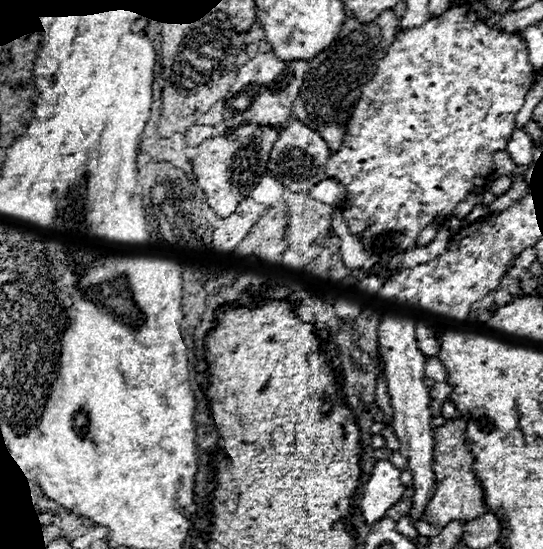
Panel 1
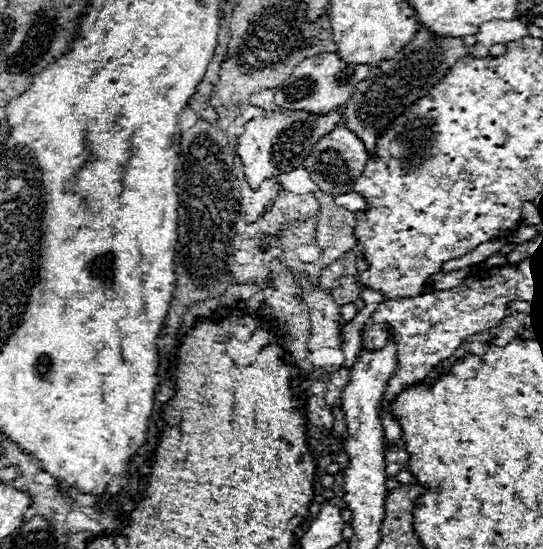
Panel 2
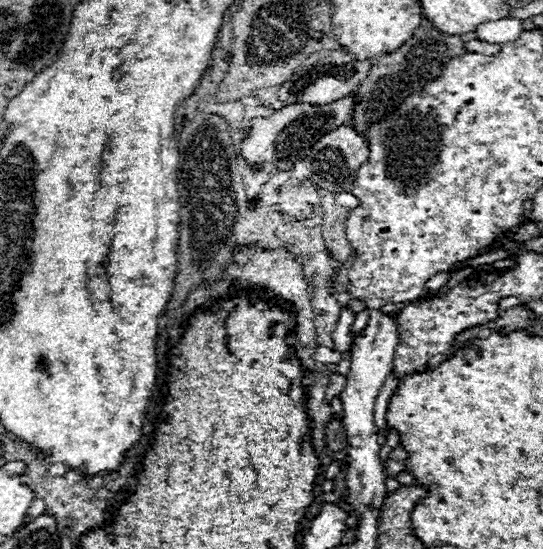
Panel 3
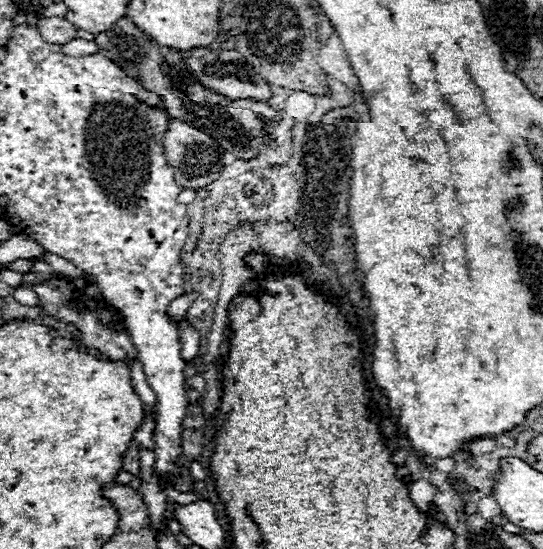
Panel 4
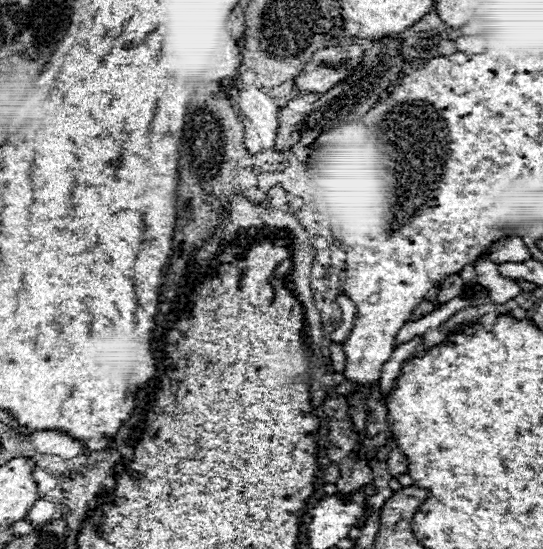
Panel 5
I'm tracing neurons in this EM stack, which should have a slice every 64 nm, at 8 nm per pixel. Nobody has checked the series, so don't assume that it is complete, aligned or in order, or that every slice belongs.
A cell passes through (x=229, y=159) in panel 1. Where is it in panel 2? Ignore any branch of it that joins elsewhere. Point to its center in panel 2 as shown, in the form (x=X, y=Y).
(x=270, y=147)

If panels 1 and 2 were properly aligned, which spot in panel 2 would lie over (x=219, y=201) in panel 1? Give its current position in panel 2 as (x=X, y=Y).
(x=252, y=178)

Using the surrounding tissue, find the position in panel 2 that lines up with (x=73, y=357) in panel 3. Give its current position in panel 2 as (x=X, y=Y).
(x=73, y=357)

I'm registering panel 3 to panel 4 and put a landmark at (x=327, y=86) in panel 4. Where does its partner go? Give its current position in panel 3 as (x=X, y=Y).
(x=228, y=84)

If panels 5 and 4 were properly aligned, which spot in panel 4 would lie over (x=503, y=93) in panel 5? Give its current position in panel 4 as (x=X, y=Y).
(x=26, y=91)

